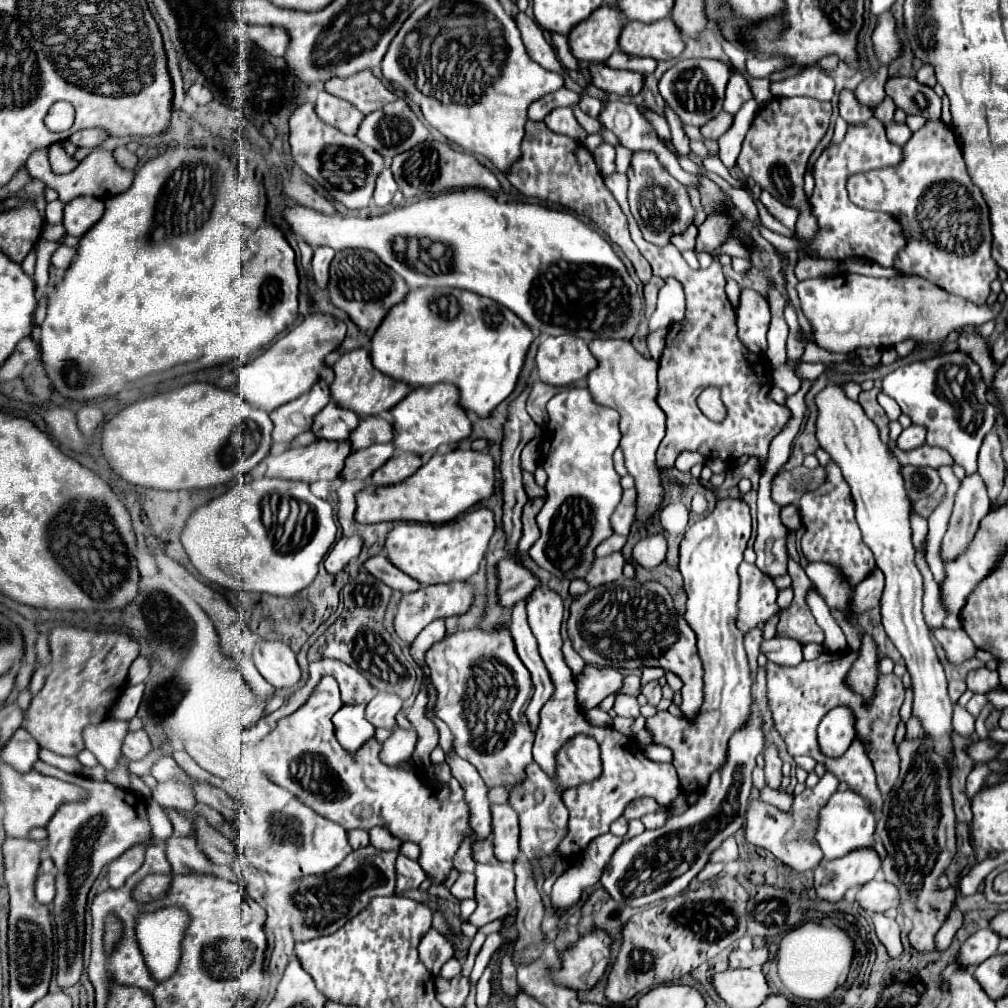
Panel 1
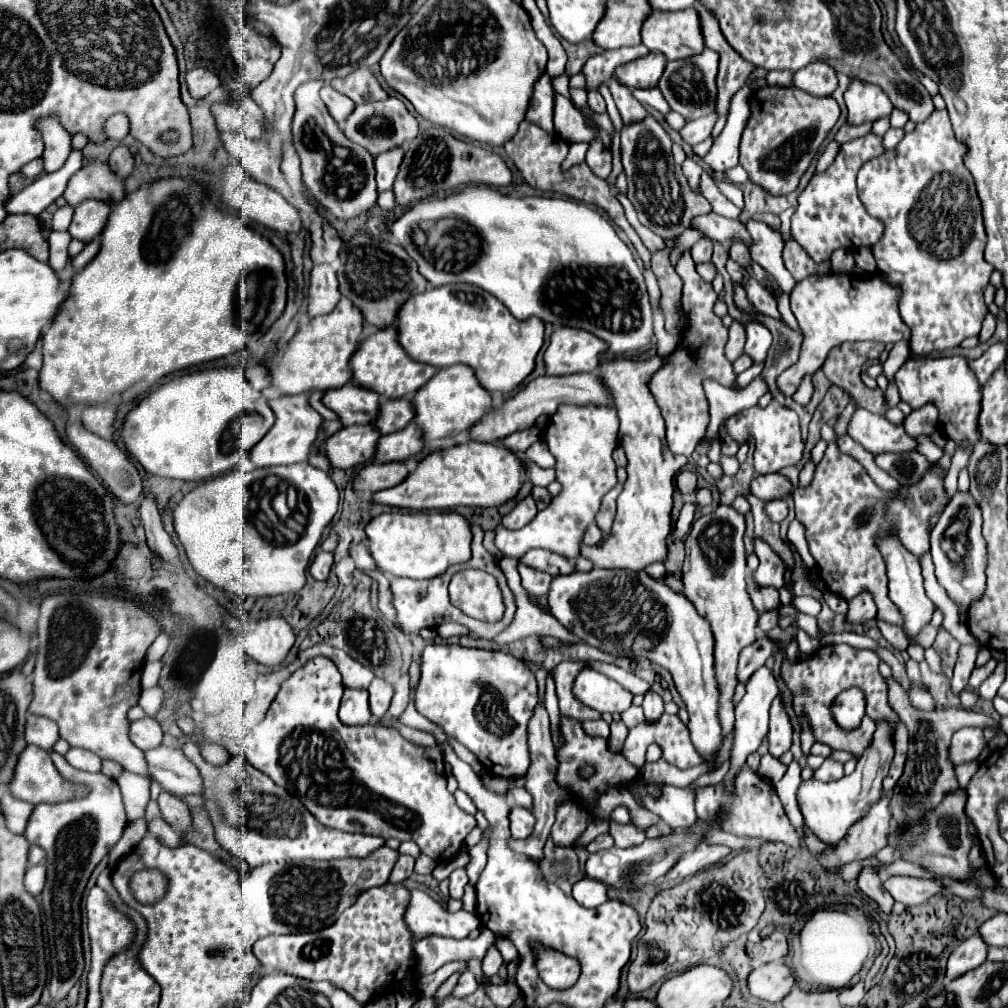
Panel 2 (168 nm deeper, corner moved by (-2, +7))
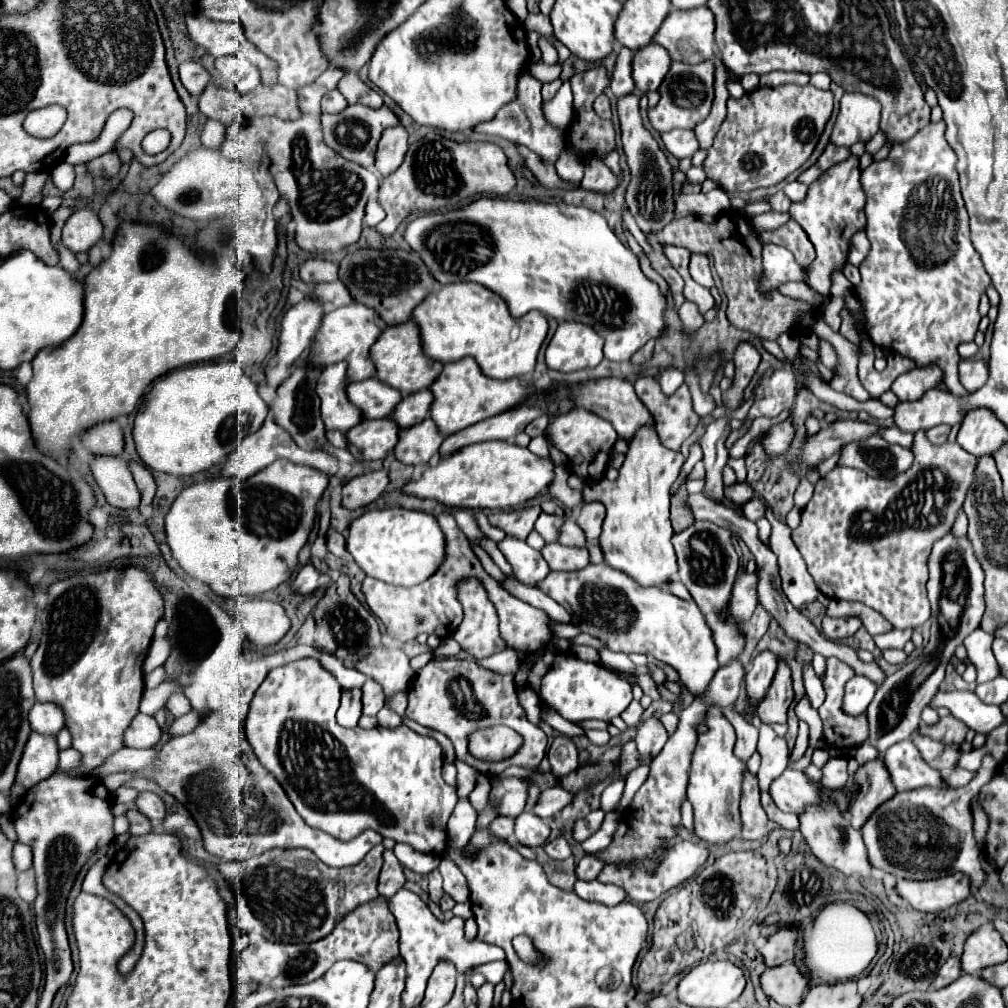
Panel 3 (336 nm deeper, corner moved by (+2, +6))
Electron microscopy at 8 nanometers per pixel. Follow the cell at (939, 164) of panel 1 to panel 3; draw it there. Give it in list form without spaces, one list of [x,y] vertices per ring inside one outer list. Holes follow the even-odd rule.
[[[930,122],[914,138],[900,142],[886,160],[872,162],[862,170],[860,182],[866,194],[866,234],[872,248],[866,260],[860,264],[862,282],[854,288],[864,304],[868,318],[868,334],[874,344],[884,350],[898,352],[916,362],[916,366],[938,364],[946,372],[946,386],[952,396],[968,396],[958,380],[958,344],[974,340],[978,324],[982,320],[978,312],[980,296],[990,284],[990,276],[984,272],[980,256],[970,240],[968,212],[960,194],[956,154],[944,138],[944,122]]]

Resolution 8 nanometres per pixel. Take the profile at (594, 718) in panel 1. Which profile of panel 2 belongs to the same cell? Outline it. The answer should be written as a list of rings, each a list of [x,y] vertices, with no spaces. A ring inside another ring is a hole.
[[[598,719],[598,721],[584,721],[582,727],[584,727],[584,731],[586,731],[588,735],[592,735],[592,737],[604,737],[604,739],[606,739],[606,737],[610,735],[610,727],[608,727],[608,723],[602,721],[602,719]]]

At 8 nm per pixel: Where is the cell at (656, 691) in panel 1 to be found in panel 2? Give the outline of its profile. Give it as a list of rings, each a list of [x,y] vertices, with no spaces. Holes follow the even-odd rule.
[[[654,691],[646,693],[646,699],[644,699],[644,703],[642,703],[646,721],[656,721],[656,719],[660,719],[660,715],[664,713],[664,707],[662,707],[662,705],[664,705],[664,703],[662,703],[662,697],[660,697],[658,693],[654,693]]]

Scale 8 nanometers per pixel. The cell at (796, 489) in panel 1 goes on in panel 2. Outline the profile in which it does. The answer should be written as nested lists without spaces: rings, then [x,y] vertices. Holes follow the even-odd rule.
[[[768,473],[768,475],[758,475],[750,483],[750,493],[756,495],[762,501],[772,501],[772,499],[784,499],[790,493],[790,483],[784,479],[780,473]]]

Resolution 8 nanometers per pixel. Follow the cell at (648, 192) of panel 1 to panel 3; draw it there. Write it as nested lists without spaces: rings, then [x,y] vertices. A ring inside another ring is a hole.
[[[628,94],[618,100],[618,118],[620,118],[620,130],[622,130],[622,148],[632,176],[626,190],[626,206],[630,208],[642,232],[660,232],[666,224],[670,224],[676,218],[672,166],[664,150],[660,150],[658,142],[644,128],[636,94]]]

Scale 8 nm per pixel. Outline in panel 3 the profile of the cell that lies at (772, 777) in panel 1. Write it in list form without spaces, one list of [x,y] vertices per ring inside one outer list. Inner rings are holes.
[[[778,660],[778,670],[772,680],[772,688],[768,690],[768,696],[758,706],[758,716],[764,724],[786,724],[786,712],[794,698],[792,692],[792,680],[790,680],[790,668]]]

